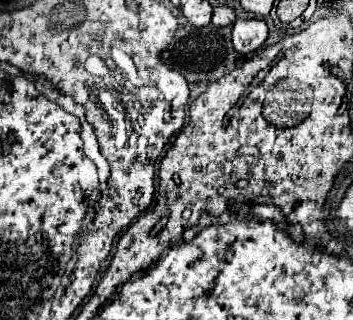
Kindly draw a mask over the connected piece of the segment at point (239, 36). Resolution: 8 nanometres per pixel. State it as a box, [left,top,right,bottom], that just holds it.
[233,19,267,53]

